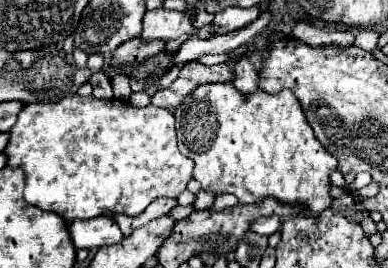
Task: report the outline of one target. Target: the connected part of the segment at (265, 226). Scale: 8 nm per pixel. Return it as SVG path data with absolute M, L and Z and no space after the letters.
M262 216L262 218L258 218L258 220L254 220L250 224L250 230L256 232L256 234L270 236L270 234L274 234L278 230L278 226L280 226L280 218L278 216Z

